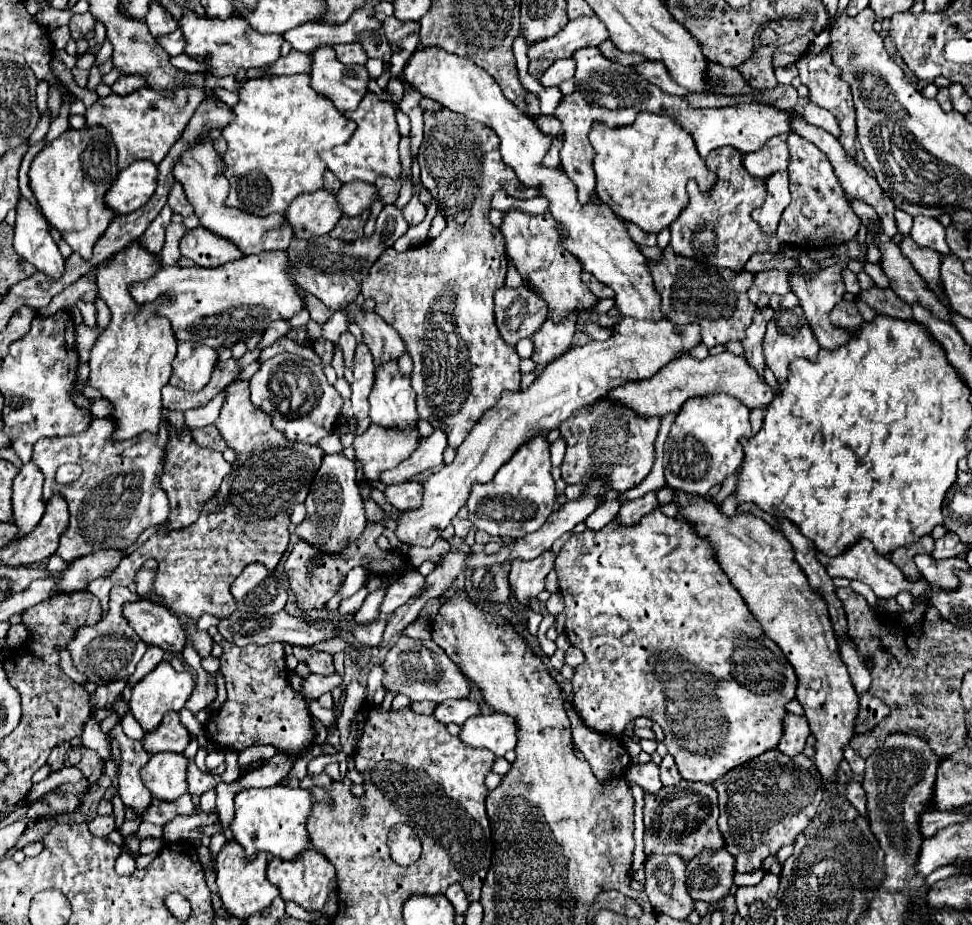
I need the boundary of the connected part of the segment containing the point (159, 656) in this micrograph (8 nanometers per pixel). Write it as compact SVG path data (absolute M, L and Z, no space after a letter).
M149 647L147 649L147 653L143 655L143 659L139 661L139 665L136 666L135 672L129 678L127 682L127 686L133 688L147 673L151 673L161 661L163 661L163 657L165 657L165 653L159 649L159 647Z

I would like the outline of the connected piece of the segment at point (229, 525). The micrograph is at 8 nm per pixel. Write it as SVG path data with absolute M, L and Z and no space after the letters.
M239 379L227 387L227 397L225 397L225 403L223 403L223 409L221 409L221 415L219 415L215 427L221 431L227 445L231 449L235 449L237 467L233 469L231 475L227 475L223 479L215 497L203 507L203 513L201 513L197 523L193 523L191 527L187 527L183 531L149 537L135 553L131 553L123 563L119 563L119 567L109 577L99 577L99 579L91 581L89 591L95 597L99 597L103 609L107 609L107 595L109 595L111 587L115 587L115 585L127 587L129 583L133 583L133 577L135 577L139 565L143 565L147 559L157 559L159 573L155 579L155 593L159 597L163 597L163 603L171 611L185 613L195 621L205 613L215 615L215 617L229 617L237 609L235 599L229 593L229 587L231 587L233 579L245 569L245 565L259 561L267 569L273 571L277 567L279 559L283 557L283 553L287 551L289 513L293 511L293 507L297 503L305 501L309 487L311 487L313 473L317 471L317 467L323 461L323 455L325 455L323 449L317 445L289 441L279 429L275 429L271 423L271 417L251 403L249 381L243 381L243 379Z

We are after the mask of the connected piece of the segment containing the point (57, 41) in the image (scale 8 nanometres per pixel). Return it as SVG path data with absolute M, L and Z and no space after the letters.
M67 25L60 26L59 32L50 32L49 34L52 46L59 50L65 49L70 38L70 31Z

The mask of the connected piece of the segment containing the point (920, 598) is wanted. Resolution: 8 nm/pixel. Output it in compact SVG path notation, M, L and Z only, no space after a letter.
M859 541L857 545L853 545L851 549L847 549L845 553L841 553L837 559L829 559L829 557L823 557L823 553L817 553L819 561L827 567L827 573L831 577L847 577L849 581L851 579L857 579L857 581L863 581L865 585L869 585L873 589L873 593L879 597L879 599L895 599L901 591L907 591L913 599L913 605L919 605L919 603L925 603L929 605L929 583L919 579L919 581L907 581L905 575L901 573L899 567L891 565L889 557L879 557L873 549L873 545L869 541Z

